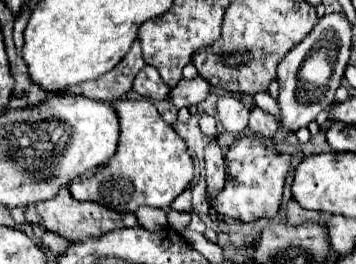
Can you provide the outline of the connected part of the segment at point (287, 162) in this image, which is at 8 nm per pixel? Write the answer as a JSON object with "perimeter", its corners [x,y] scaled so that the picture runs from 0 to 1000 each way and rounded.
{"perimeter":[[[716,515],[666,523],[632,583],[638,682],[632,682],[626,727],[615,727],[615,742],[604,742],[604,758],[593,758],[593,780],[610,795],[610,811],[671,833],[671,841],[772,826],[789,788],[795,705],[801,705],[812,629],[817,629],[817,583],[789,583],[789,576],[744,553]]]}

